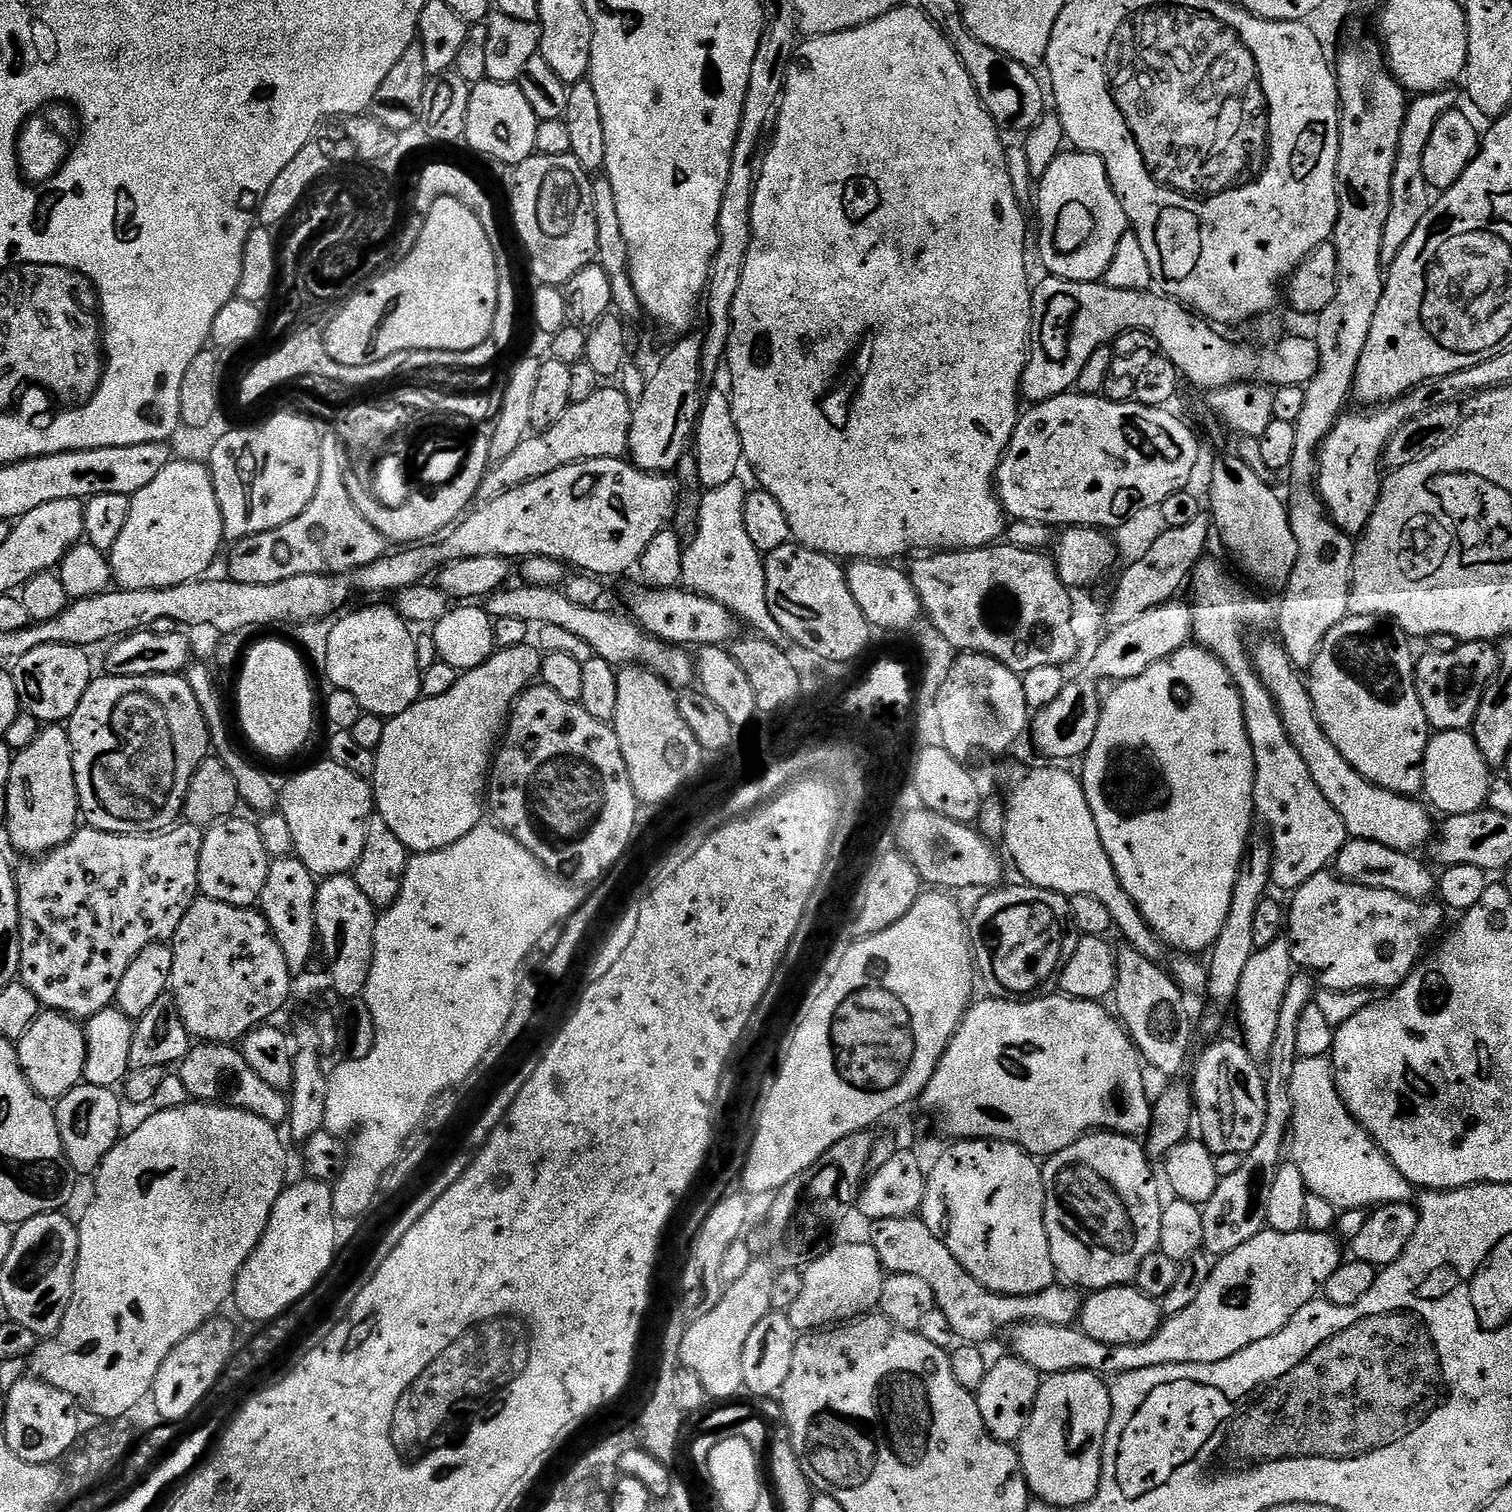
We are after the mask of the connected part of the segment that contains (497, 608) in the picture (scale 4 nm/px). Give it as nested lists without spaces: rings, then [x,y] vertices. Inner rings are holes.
[[[521,583],[521,588],[505,587],[499,592],[493,592],[486,600],[486,611],[495,619],[520,619],[529,626],[562,626],[562,630],[570,630],[577,638],[582,638],[591,646],[593,653],[601,656],[613,666],[640,666],[650,669],[662,677],[667,684],[676,690],[688,690],[696,680],[696,666],[691,655],[687,656],[685,649],[673,646],[649,636],[635,620],[624,616],[611,616],[608,612],[599,612],[599,607],[587,608],[575,604],[559,587],[546,588]]]

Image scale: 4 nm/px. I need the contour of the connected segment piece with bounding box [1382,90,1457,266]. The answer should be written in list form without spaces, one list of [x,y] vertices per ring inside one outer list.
[[[1441,90],[1417,95],[1406,110],[1406,118],[1402,122],[1402,134],[1398,134],[1398,154],[1394,158],[1394,174],[1390,178],[1390,214],[1386,218],[1386,230],[1382,230],[1382,262],[1387,266],[1398,258],[1398,250],[1406,246],[1410,234],[1418,227],[1418,222],[1426,218],[1426,210],[1430,210],[1434,199],[1433,189],[1428,187],[1426,173],[1422,171],[1422,158],[1426,155],[1426,146],[1430,142],[1430,134],[1434,134],[1434,126],[1438,126],[1438,118],[1442,114],[1453,111],[1457,107],[1455,91]]]

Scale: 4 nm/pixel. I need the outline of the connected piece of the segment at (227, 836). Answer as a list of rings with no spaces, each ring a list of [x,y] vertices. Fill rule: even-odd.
[[[236,819],[220,820],[205,831],[198,862],[198,892],[209,900],[250,908],[259,901],[262,886],[266,886],[270,857],[266,854],[266,846],[262,846],[262,834],[258,834],[255,823],[251,819]]]

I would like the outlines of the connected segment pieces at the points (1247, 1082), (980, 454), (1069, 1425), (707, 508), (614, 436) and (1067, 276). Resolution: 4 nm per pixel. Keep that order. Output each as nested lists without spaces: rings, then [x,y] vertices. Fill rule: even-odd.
[[[1216,1038],[1212,1044],[1200,1056],[1200,1061],[1196,1064],[1196,1073],[1190,1079],[1192,1099],[1194,1101],[1194,1120],[1198,1125],[1199,1139],[1211,1150],[1212,1155],[1217,1158],[1223,1156],[1233,1156],[1239,1158],[1262,1138],[1262,1126],[1266,1126],[1266,1090],[1264,1089],[1264,1076],[1256,1069],[1257,1061],[1245,1050],[1243,1043],[1225,1038]]]
[[[901,6],[892,12],[882,14],[882,18],[857,28],[805,39],[793,52],[792,60],[788,63],[784,93],[781,94],[774,113],[774,127],[770,132],[770,140],[771,136],[772,145],[769,148],[767,145],[763,149],[758,160],[756,189],[752,199],[750,250],[746,254],[746,266],[742,266],[742,282],[738,286],[738,294],[734,294],[732,333],[726,355],[726,372],[728,368],[729,374],[732,375],[730,399],[734,426],[738,426],[738,438],[742,438],[744,460],[752,467],[752,472],[760,483],[757,485],[763,491],[774,494],[774,498],[778,498],[778,506],[782,506],[782,511],[786,513],[786,522],[790,522],[792,540],[795,543],[844,562],[854,560],[892,562],[895,561],[895,556],[904,556],[911,548],[963,550],[995,545],[1005,535],[1006,513],[1000,505],[1000,497],[996,494],[994,481],[1004,451],[1012,441],[1016,421],[1022,415],[1020,379],[1028,361],[1032,331],[1032,288],[1029,287],[1026,265],[1023,262],[1024,244],[1030,239],[1030,232],[1027,222],[1024,221],[1024,208],[1014,194],[1013,183],[1010,182],[1010,175],[1006,170],[1007,160],[1004,157],[1006,144],[1000,141],[1001,129],[997,128],[988,111],[982,106],[974,90],[974,82],[970,82],[970,74],[966,74],[966,66],[962,66],[962,58],[954,54],[954,46],[950,46],[950,42],[940,33],[938,26],[934,26],[932,19],[919,8]]]
[[[1059,1372],[1041,1379],[1032,1416],[1018,1441],[1020,1465],[1028,1491],[1037,1501],[1054,1506],[1057,1510],[1074,1510],[1079,1504],[1092,1501],[1104,1469],[1104,1435],[1111,1417],[1112,1393],[1105,1377],[1097,1376],[1095,1372]]]
[[[737,478],[726,482],[726,486],[709,488],[700,500],[700,512],[704,516],[712,516],[712,520],[704,520],[692,545],[684,548],[683,587],[699,596],[709,596],[722,606],[726,606],[741,621],[749,624],[753,633],[765,640],[774,642],[779,648],[787,649],[790,641],[788,635],[774,622],[774,614],[770,614],[770,602],[766,598],[766,570],[764,556],[750,542],[750,534],[746,531],[746,498],[749,485]]]
[[[602,386],[586,402],[569,404],[568,408],[549,428],[530,434],[502,462],[492,464],[484,473],[484,481],[480,487],[481,501],[493,500],[509,488],[530,482],[534,478],[542,478],[542,474],[550,474],[567,464],[576,464],[580,460],[597,460],[598,458],[614,458],[615,460],[629,455],[630,426],[632,425],[633,401],[628,401],[624,392],[616,388]]]
[[[1065,150],[1054,162],[1050,162],[1050,170],[1038,177],[1038,187],[1034,192],[1036,212],[1040,215],[1040,234],[1038,241],[1042,262],[1049,276],[1057,276],[1063,280],[1073,280],[1090,284],[1103,281],[1106,266],[1110,266],[1110,258],[1114,258],[1114,250],[1118,246],[1118,238],[1129,231],[1126,210],[1122,210],[1122,202],[1112,189],[1106,166],[1100,156],[1093,152]]]

